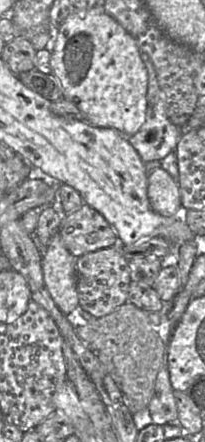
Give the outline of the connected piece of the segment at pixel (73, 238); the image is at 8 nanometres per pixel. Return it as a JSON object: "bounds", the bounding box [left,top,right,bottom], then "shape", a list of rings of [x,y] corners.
{"bounds":[59,204,116,258],"shape":[[[85,204],[67,215],[59,233],[66,248],[77,258],[89,252],[113,247],[116,242],[114,228],[102,214]]]}

